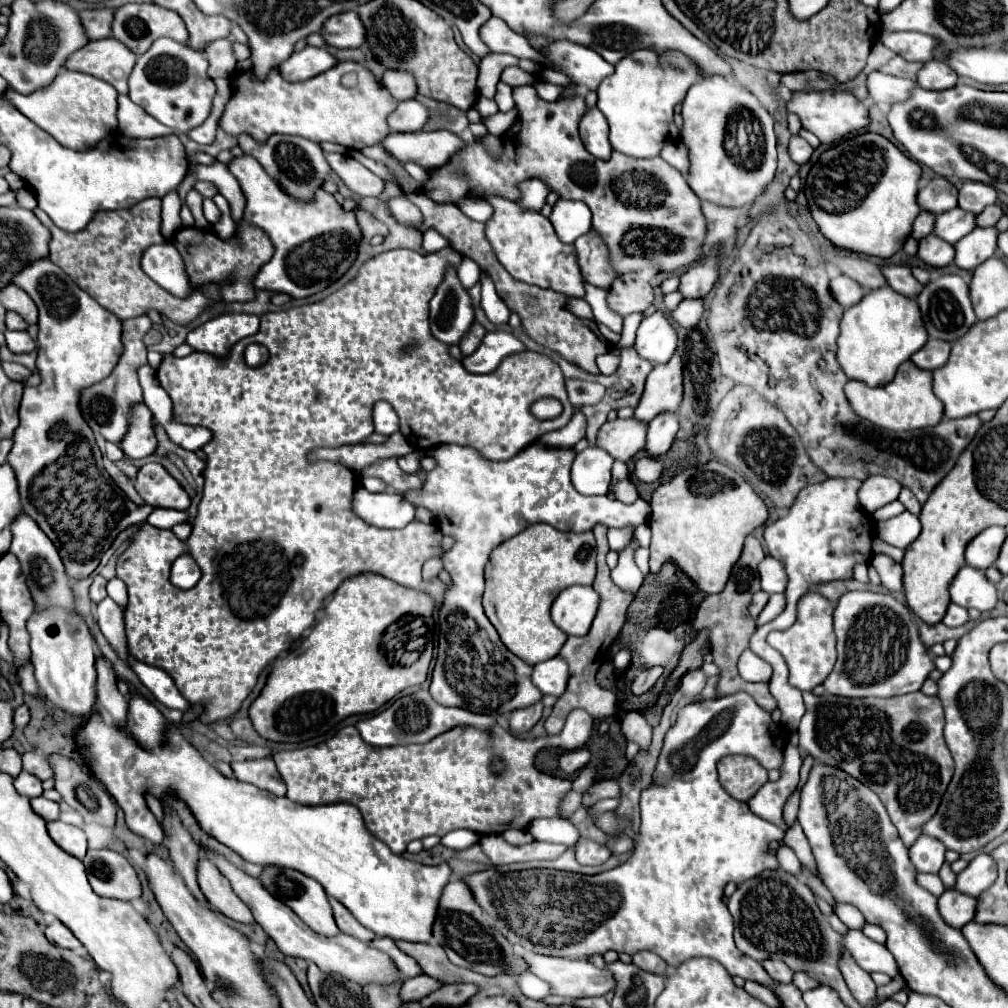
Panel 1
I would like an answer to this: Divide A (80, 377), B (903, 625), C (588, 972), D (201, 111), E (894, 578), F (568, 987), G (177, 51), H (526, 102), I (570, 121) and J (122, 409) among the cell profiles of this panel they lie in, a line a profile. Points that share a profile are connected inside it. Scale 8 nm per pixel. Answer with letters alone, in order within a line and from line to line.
A
B
C F
D G
E
H I
J

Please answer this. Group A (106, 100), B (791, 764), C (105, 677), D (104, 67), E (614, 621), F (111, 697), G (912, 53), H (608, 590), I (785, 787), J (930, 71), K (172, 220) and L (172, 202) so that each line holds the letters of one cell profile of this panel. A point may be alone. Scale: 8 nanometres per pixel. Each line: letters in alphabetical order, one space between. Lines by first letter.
A
B I
C F
D
E H
G
J
K L

